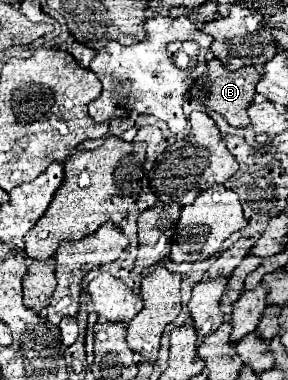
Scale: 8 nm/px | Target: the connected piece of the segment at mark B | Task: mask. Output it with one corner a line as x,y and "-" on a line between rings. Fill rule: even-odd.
210,60
208,62
208,70
210,70
208,76
202,76
192,86
190,98
194,98
200,104
204,104
204,106
220,112
232,126
236,126
236,128
248,128
250,126
250,118
248,118
246,110
248,110
248,106
254,100
256,84
260,82
262,72
256,72
256,68
242,68
242,70
230,72
230,70
226,70
226,66
220,60

